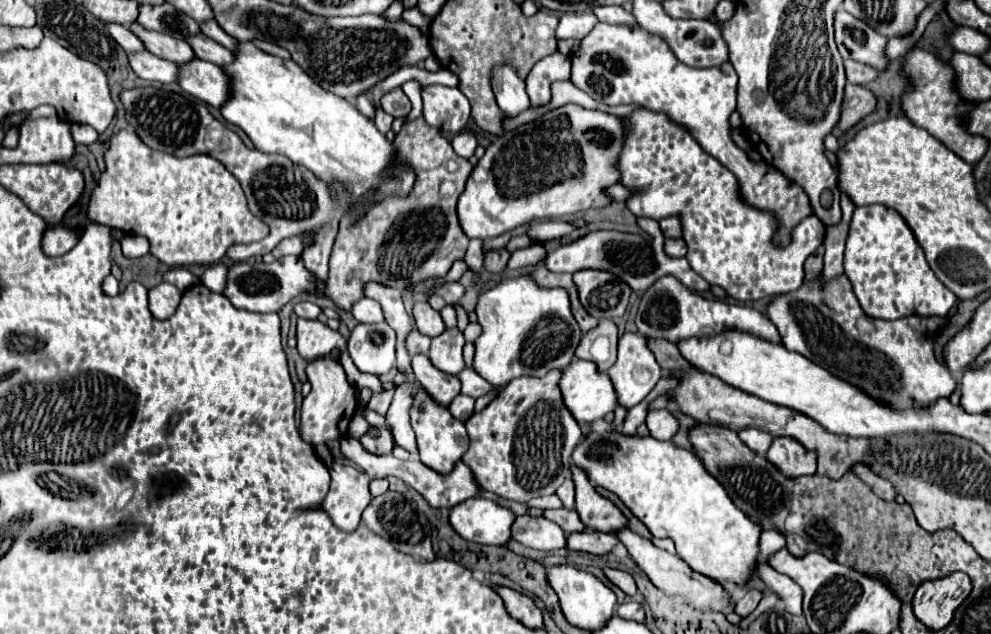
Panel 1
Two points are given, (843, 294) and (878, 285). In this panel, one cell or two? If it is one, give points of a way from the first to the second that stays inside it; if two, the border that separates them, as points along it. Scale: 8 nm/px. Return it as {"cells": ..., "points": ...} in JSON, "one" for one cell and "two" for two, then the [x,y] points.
{"cells":"two","points":[[844,274],[852,282],[854,294],[862,310],[871,319],[897,320],[898,318],[905,318],[911,315],[950,316]]}

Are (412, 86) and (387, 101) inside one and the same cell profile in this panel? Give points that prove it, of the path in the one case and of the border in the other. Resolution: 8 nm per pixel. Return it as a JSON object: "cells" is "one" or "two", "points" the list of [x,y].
{"cells":"two","points":[[402,87],[404,94],[408,96],[411,102],[411,110],[407,117]]}

